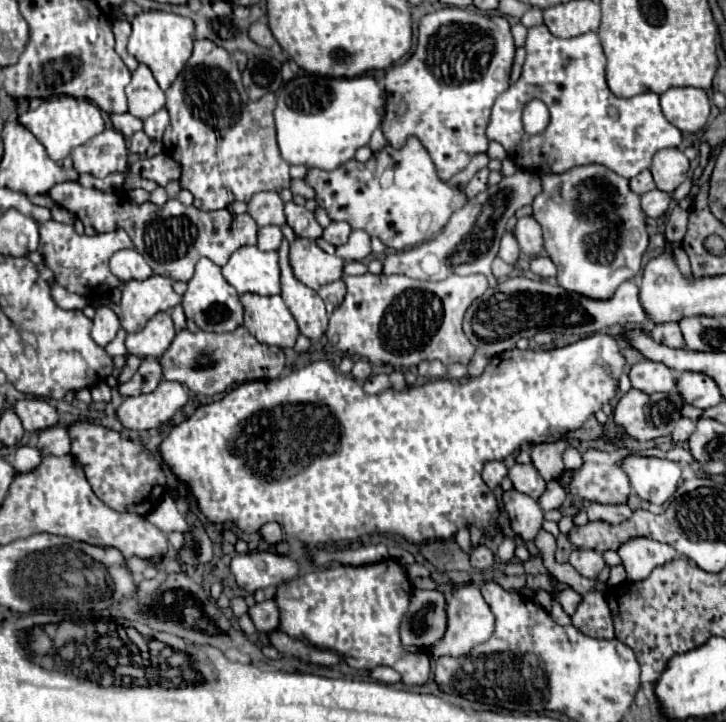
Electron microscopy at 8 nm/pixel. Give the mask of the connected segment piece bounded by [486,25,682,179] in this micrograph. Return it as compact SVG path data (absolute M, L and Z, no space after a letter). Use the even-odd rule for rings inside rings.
M544 25L530 27L524 71L522 71L520 79L516 83L512 83L508 87L508 91L504 91L496 99L496 103L492 107L490 123L486 129L488 139L498 141L506 149L508 157L514 161L514 165L518 169L520 169L520 159L522 159L522 165L538 177L542 177L546 173L562 173L562 171L568 171L570 167L592 165L592 163L606 165L608 169L612 169L614 173L618 173L626 179L648 169L656 151L680 145L682 133L672 123L668 123L666 117L662 115L660 101L658 101L656 93L648 91L648 93L642 93L642 95L636 95L630 99L616 97L606 85L604 67L606 67L606 57L604 57L604 51L602 51L602 45L600 45L600 39L596 33L582 33L578 37L560 39L560 37L554 37ZM532 99L544 101L544 105L550 111L550 123L538 135L528 135L522 125L524 105Z

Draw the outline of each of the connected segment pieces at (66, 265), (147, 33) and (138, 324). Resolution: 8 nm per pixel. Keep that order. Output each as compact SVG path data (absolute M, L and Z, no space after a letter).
M52 219L40 225L38 251L44 255L46 267L54 271L56 283L88 299L104 299L110 295L112 289L120 287L120 281L108 269L108 259L112 257L112 253L120 249L128 249L128 247L132 247L132 239L122 229L88 237L88 235L78 235L72 225L56 223Z
M149 10L134 17L132 21L132 35L128 41L128 53L144 63L154 73L160 89L168 89L170 83L178 77L182 67L192 55L194 45L194 21L176 13Z
M152 275L144 281L128 281L122 287L122 327L128 333L140 331L152 315L158 311L168 311L182 301L172 289L172 279L162 275Z

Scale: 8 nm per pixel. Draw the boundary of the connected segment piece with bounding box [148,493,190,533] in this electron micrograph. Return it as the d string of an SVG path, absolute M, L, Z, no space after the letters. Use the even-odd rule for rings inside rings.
M166 493L162 497L162 503L148 515L148 519L160 527L164 533L170 533L170 531L188 531L190 525L186 523L184 515L178 511L176 503L172 501L172 497Z

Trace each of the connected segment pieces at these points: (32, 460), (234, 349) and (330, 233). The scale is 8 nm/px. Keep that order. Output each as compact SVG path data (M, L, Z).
M18 447L14 457L12 457L12 467L18 471L18 473L24 473L24 471L32 471L34 467L38 467L38 463L42 461L42 455L36 447Z
M238 327L230 333L210 333L202 329L192 333L184 329L176 333L172 345L160 357L160 363L166 381L178 381L200 395L214 395L246 381L276 379L286 365L286 357L282 349L258 343L246 327Z
M332 221L326 229L324 229L324 239L328 241L328 243L332 243L332 245L344 245L346 241L348 241L348 237L350 237L350 233L352 233L352 229L350 229L350 225L348 223L344 223L344 221L340 221L340 223L336 223L336 221Z

